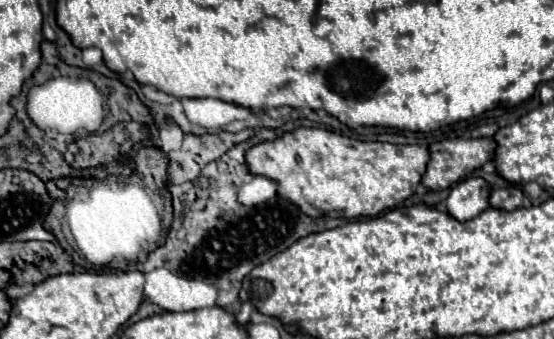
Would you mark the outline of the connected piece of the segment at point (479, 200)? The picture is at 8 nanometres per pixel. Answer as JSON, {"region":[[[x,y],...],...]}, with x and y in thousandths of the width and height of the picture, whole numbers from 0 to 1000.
{"region":[[[852,519],[827,537],[816,555],[805,602],[809,602],[809,625],[830,655],[838,655],[877,619],[884,608],[881,584],[884,584],[884,543],[874,525]]]}

